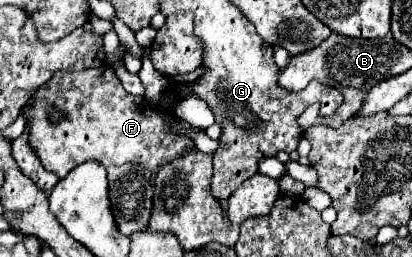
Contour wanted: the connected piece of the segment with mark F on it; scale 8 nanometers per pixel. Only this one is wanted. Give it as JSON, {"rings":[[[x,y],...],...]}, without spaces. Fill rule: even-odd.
{"rings":[[[109,64],[81,72],[55,72],[55,76],[33,94],[33,100],[25,106],[23,116],[29,126],[29,146],[39,156],[45,170],[63,178],[75,166],[87,160],[99,160],[105,166],[109,178],[109,200],[113,206],[115,222],[119,226],[119,232],[125,236],[131,236],[137,230],[145,230],[149,224],[153,206],[153,176],[157,174],[157,168],[185,154],[185,148],[189,150],[193,146],[191,138],[165,132],[165,116],[153,110],[145,98],[129,94]],[[53,110],[61,112],[63,118],[53,122]]]}

